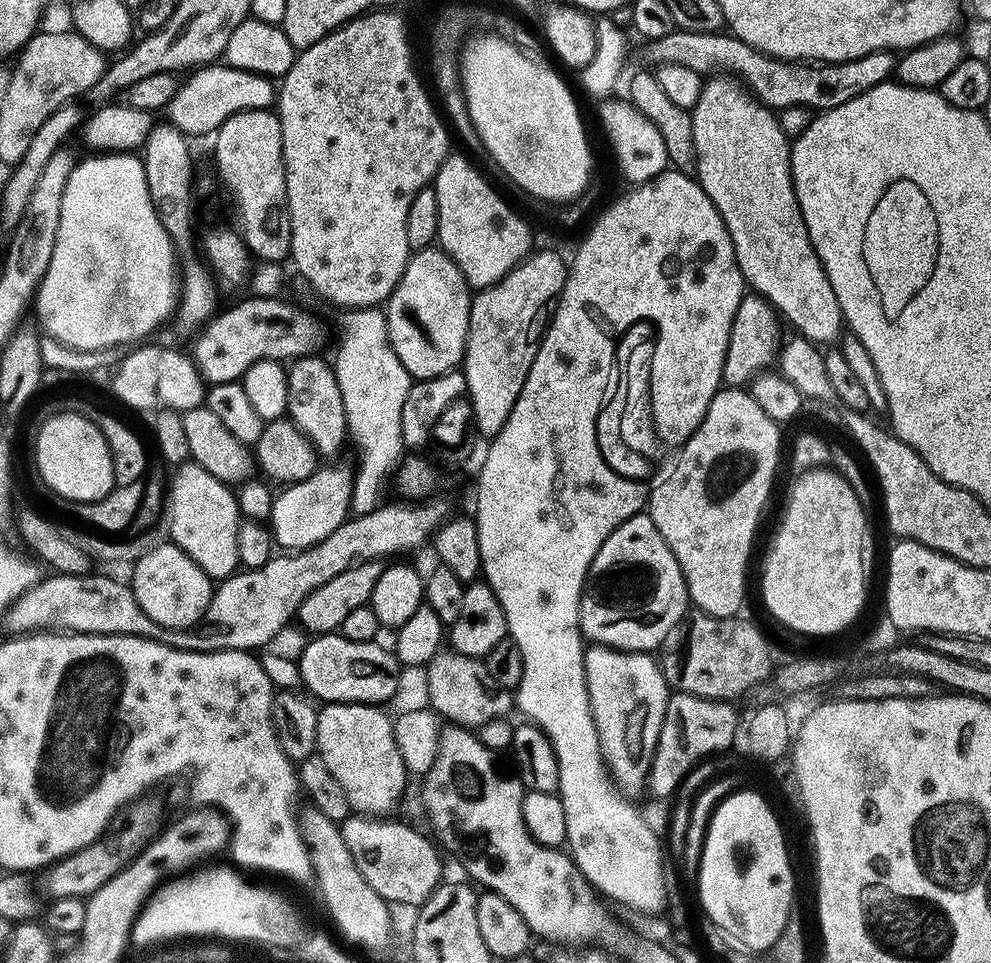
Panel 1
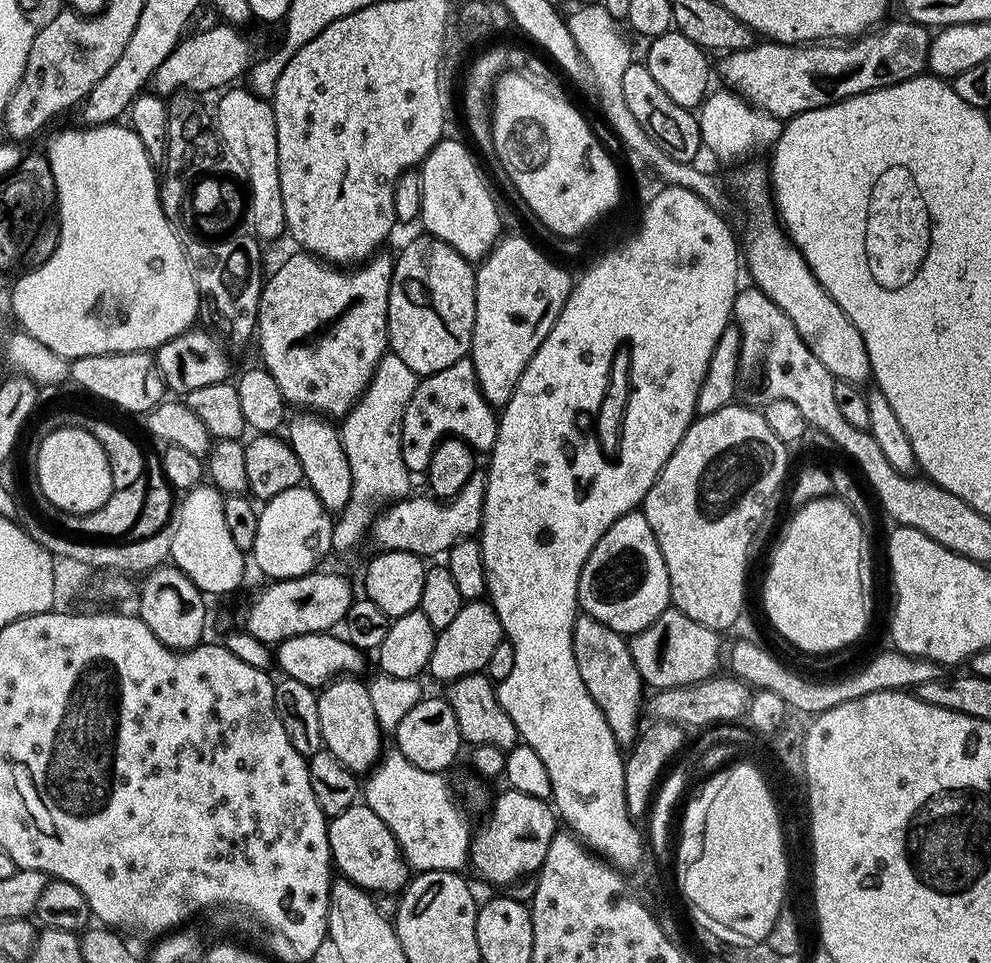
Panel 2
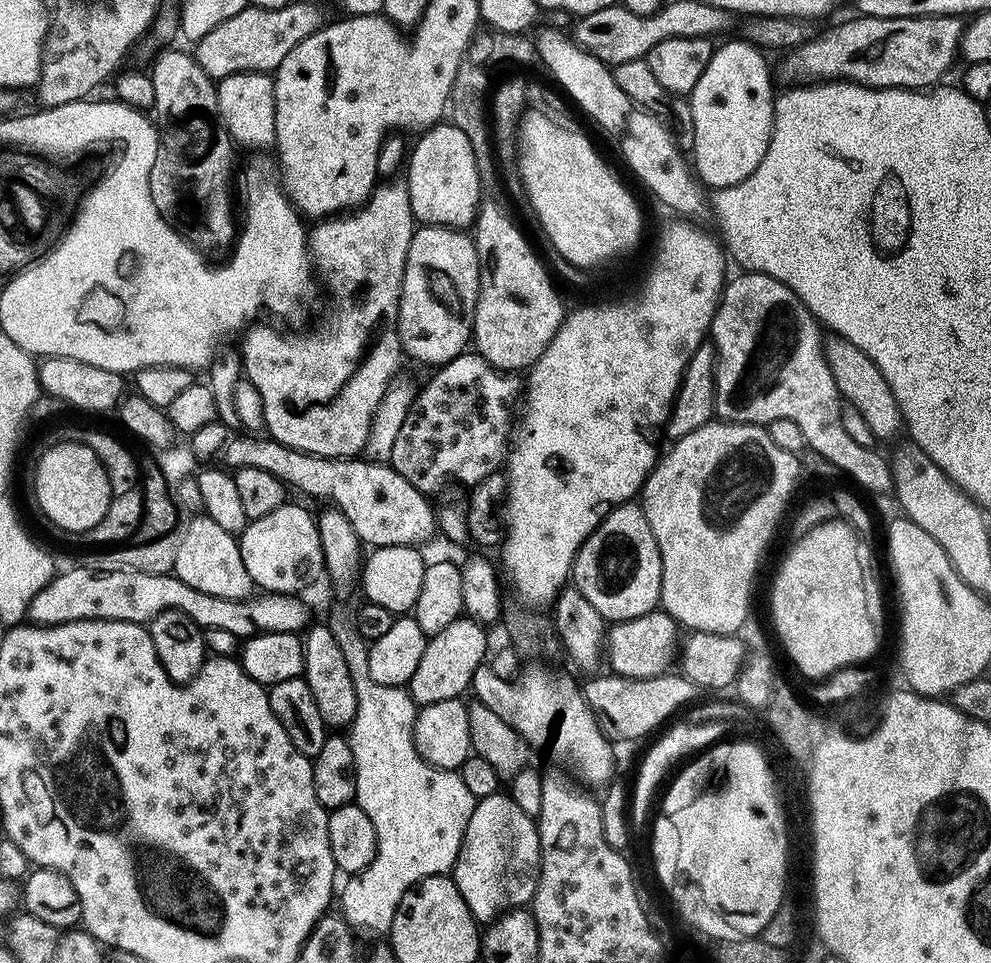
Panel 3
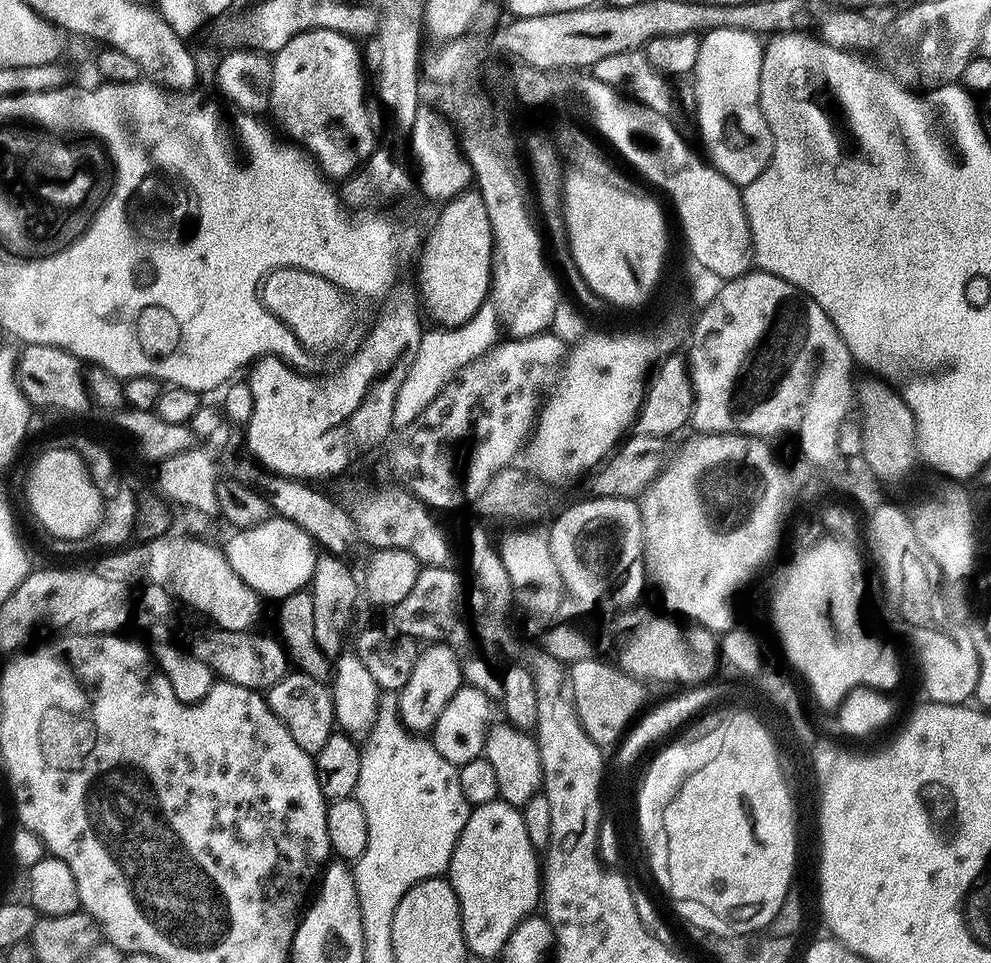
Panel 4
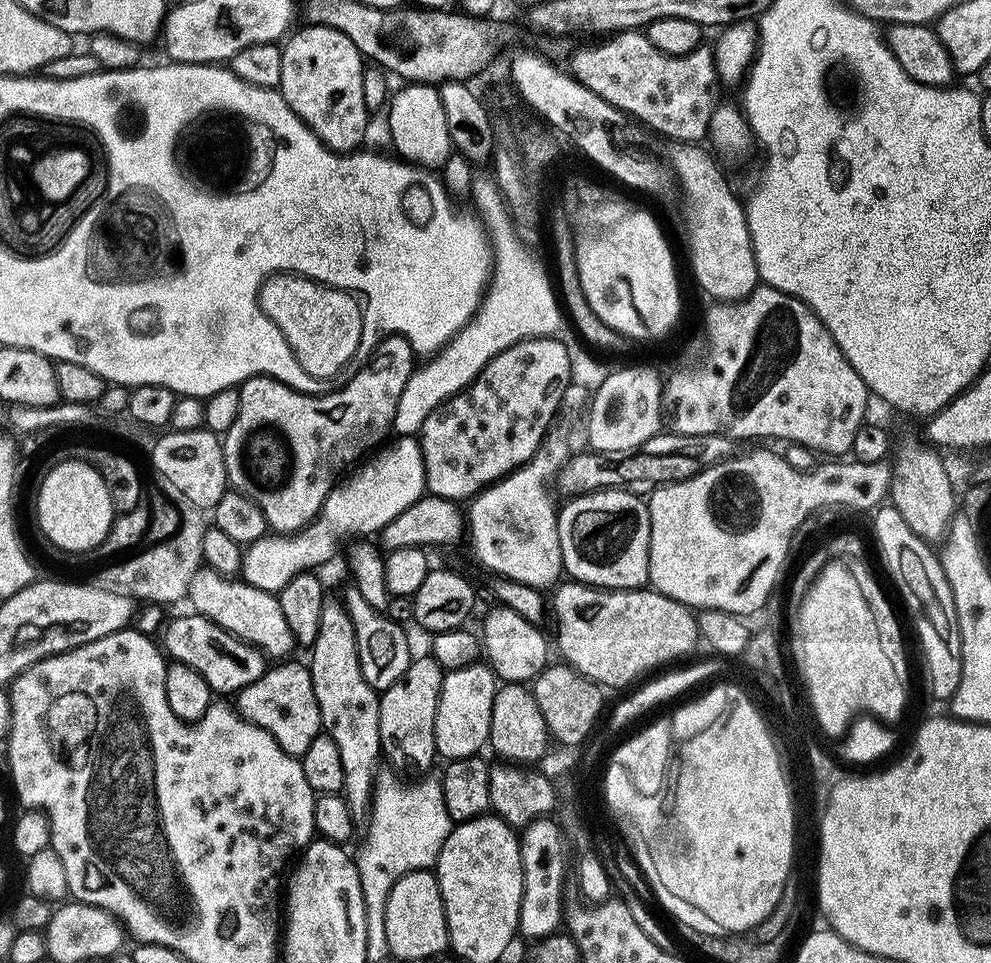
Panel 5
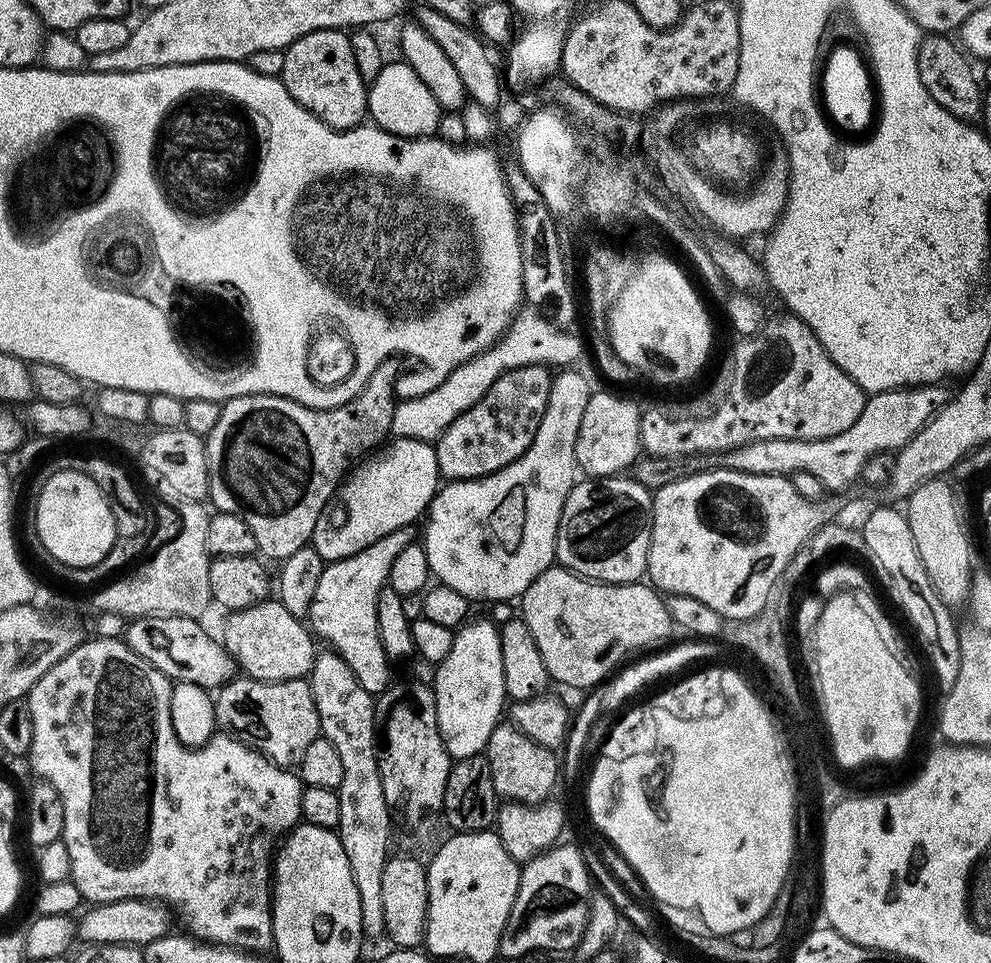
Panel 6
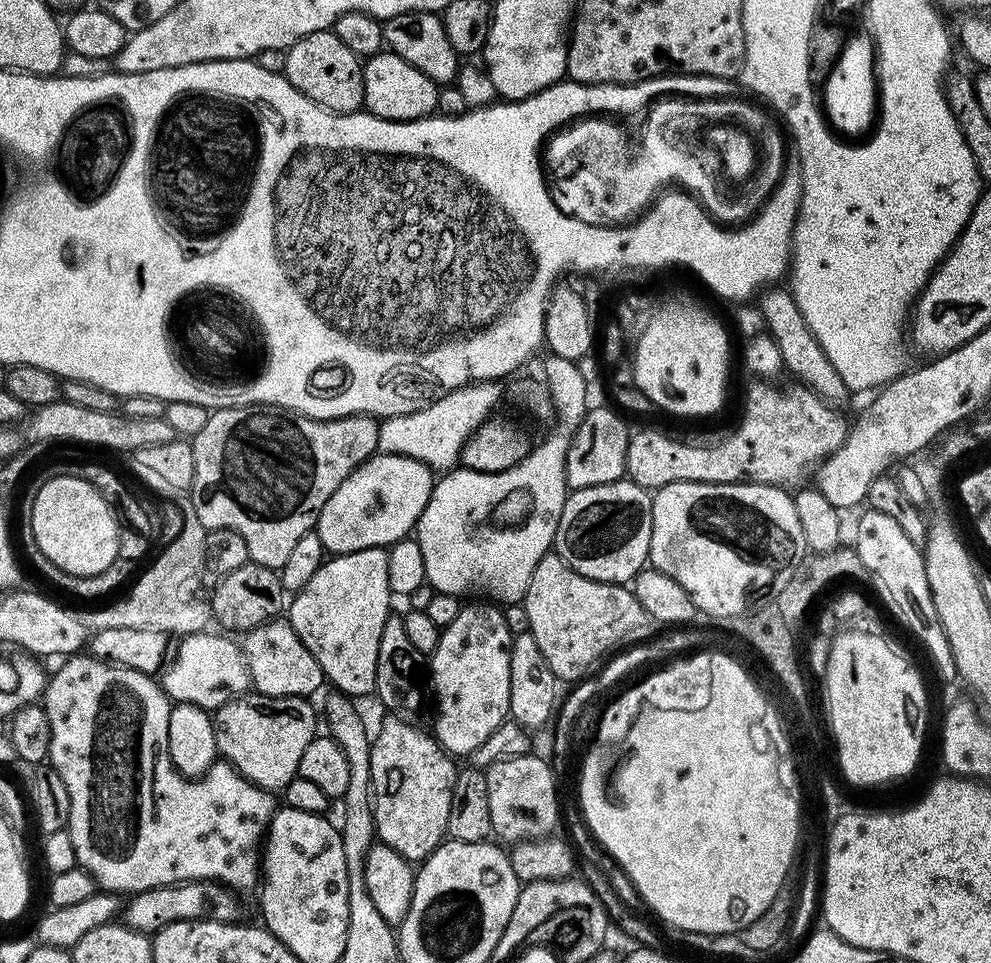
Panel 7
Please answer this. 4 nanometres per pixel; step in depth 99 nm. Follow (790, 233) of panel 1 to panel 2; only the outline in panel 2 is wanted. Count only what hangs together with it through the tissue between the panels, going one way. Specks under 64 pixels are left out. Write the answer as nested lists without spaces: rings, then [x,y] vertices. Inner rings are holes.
[[[748,164],[738,169],[736,196],[748,211],[744,216],[744,236],[742,232],[742,260],[746,272],[748,268],[752,275],[751,283],[761,288],[784,311],[786,318],[794,322],[794,330],[798,330],[802,342],[806,342],[810,354],[814,354],[814,358],[826,366],[833,378],[851,384],[867,385],[872,367],[866,354],[866,342],[862,334],[858,334],[858,326],[846,318],[842,306],[830,298],[818,278],[814,278],[804,255],[788,239],[774,207],[769,169],[760,164]]]

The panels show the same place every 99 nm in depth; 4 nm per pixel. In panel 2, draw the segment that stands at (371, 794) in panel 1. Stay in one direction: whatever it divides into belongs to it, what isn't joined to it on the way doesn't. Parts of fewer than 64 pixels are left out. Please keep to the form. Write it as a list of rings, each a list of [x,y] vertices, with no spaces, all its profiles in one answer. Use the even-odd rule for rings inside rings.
[[[352,674],[329,680],[319,689],[316,701],[318,722],[322,726],[326,751],[334,754],[334,758],[338,758],[338,762],[342,762],[342,766],[346,766],[351,772],[367,773],[382,755],[382,747],[380,748],[382,729],[378,722],[378,714],[374,712],[374,702],[370,702],[367,683]]]

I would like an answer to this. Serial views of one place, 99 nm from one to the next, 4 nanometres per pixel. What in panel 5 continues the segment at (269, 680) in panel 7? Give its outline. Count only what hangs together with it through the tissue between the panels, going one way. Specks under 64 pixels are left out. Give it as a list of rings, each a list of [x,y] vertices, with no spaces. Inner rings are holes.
[[[201,566],[194,574],[188,587],[187,603],[192,603],[197,613],[213,620],[230,634],[259,648],[268,658],[288,658],[292,648],[297,647],[290,626],[286,626],[286,617],[282,615],[282,606],[273,593],[258,590],[252,584],[244,583],[240,578],[225,578],[210,567]]]

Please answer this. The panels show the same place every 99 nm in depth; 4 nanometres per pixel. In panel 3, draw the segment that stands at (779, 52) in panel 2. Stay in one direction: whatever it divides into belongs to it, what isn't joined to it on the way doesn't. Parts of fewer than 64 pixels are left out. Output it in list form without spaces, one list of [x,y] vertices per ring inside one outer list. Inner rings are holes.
[[[857,15],[857,20],[848,20],[845,24],[840,24],[837,28],[832,28],[829,32],[817,35],[811,40],[807,40],[804,44],[799,44],[796,48],[791,49],[787,53],[788,56],[780,64],[780,72],[786,79],[792,80],[788,82],[855,82],[861,84],[863,88],[902,88],[905,90],[928,90],[936,84],[948,72],[948,67],[955,62],[956,56],[958,60],[958,47],[962,38],[962,24],[955,16],[908,16],[908,17],[874,17],[867,15]]]

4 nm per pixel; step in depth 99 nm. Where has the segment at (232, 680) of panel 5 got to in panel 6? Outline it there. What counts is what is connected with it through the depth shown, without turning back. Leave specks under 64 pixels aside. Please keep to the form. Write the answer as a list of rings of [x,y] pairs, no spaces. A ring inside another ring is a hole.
[[[138,616],[127,625],[122,637],[128,649],[173,682],[194,682],[209,690],[219,690],[237,675],[236,660],[200,625],[194,616]]]

